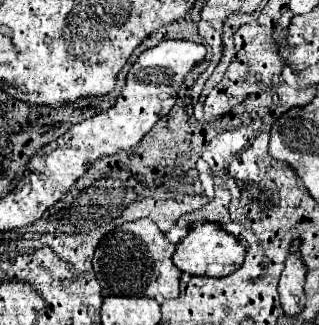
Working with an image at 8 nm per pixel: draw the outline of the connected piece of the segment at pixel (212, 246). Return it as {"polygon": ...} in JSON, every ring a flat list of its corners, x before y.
{"polygon":[[196,223,190,227,188,235,176,245,176,253,172,255,174,265,190,275,206,275,206,277,224,277,230,275,234,269,240,267,242,259,242,245,236,237,228,235,216,223]]}

